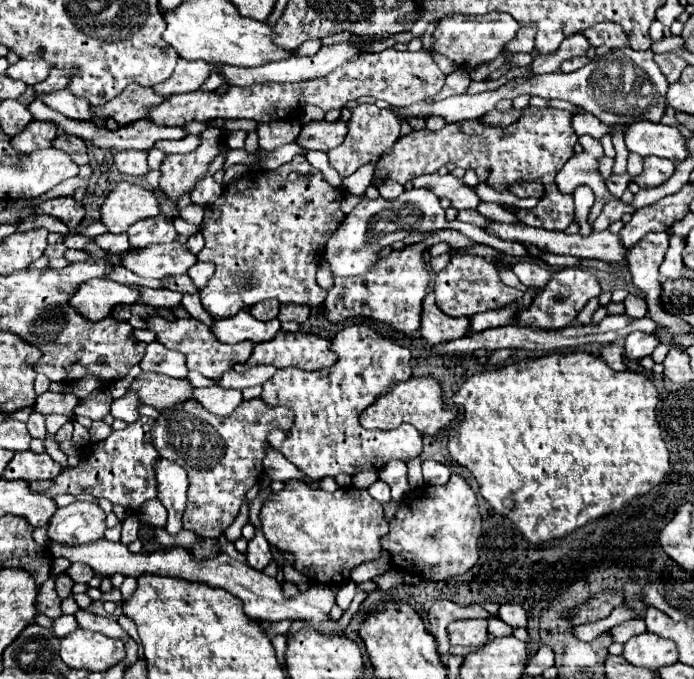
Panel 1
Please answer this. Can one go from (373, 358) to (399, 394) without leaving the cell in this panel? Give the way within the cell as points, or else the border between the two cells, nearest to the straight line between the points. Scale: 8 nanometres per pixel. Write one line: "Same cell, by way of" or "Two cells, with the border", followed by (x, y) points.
Two cells, with the border (412, 377), (406, 380), (406, 382), (394, 383), (388, 393), (380, 396), (363, 412)

